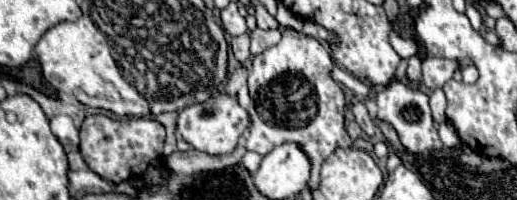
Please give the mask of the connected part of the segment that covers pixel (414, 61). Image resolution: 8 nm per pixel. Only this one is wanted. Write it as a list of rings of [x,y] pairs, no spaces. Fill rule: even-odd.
[[[411,56],[407,60],[407,80],[413,86],[419,86],[421,84],[421,60],[417,56]]]

